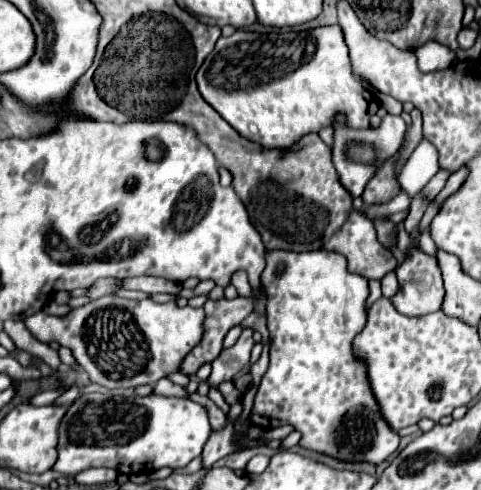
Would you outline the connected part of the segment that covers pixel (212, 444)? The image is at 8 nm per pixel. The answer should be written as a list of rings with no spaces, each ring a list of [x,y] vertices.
[[[228,423],[224,431],[212,433],[212,437],[208,439],[208,443],[202,451],[202,469],[210,469],[218,459],[222,459],[222,457],[240,449],[232,443],[232,433],[234,433],[232,423]]]

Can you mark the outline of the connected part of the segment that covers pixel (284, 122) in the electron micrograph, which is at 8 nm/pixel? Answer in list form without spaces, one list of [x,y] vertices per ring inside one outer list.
[[[340,25],[286,33],[254,33],[238,29],[232,37],[218,39],[196,79],[200,95],[222,115],[224,121],[246,139],[268,149],[292,147],[302,135],[332,125],[336,113],[344,113],[350,127],[368,127],[370,117],[380,109],[380,103],[352,75],[352,63]]]

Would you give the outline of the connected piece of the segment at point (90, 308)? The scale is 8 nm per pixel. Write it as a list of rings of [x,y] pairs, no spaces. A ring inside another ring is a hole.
[[[106,295],[74,309],[66,317],[52,317],[40,311],[24,323],[36,339],[44,343],[58,341],[60,345],[70,347],[92,383],[108,389],[128,389],[148,383],[154,385],[158,379],[180,369],[184,355],[188,355],[204,335],[204,309],[188,305],[178,307],[174,301],[128,301]]]

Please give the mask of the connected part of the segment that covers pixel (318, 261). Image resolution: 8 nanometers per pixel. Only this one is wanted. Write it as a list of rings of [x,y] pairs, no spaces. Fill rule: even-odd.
[[[326,249],[292,253],[292,251],[266,251],[266,269],[262,273],[266,287],[266,321],[272,337],[270,365],[264,373],[254,405],[250,411],[250,423],[262,429],[274,429],[280,425],[292,425],[300,435],[300,447],[316,453],[330,455],[346,463],[372,463],[380,465],[400,445],[400,435],[388,427],[388,421],[380,415],[380,405],[372,395],[368,383],[368,363],[354,351],[354,337],[366,323],[366,299],[368,279],[350,273],[346,259]],[[284,265],[284,271],[278,267]]]

